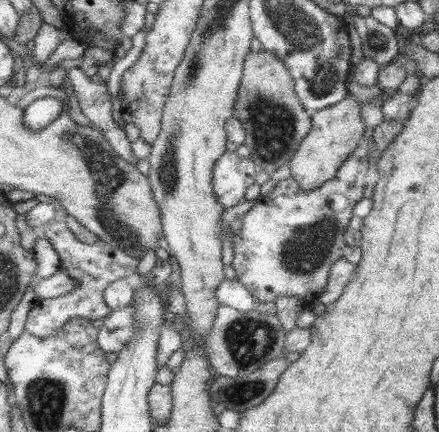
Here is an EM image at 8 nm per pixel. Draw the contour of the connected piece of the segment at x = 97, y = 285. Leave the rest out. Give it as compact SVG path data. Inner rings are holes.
M101 239L96 244L85 243L84 248L68 248L68 252L66 252L66 248L56 248L56 250L58 250L58 255L62 256L64 262L72 264L72 266L68 266L64 270L75 279L78 279L79 284L76 285L74 292L66 296L38 301L30 314L27 331L42 339L50 338L50 336L58 338L60 330L68 328L70 322L76 320L76 318L86 318L86 320L92 321L108 320L112 313L117 310L112 309L106 302L106 290L117 280L138 272L141 259L128 254L123 249L116 248L104 239Z

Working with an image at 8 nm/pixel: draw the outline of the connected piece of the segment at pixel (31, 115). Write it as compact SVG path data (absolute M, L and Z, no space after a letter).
M56 97L36 99L26 108L25 123L34 132L45 129L66 112L68 103Z

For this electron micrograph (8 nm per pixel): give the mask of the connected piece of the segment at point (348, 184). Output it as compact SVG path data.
M361 144L359 148L347 158L338 169L332 180L327 180L317 189L304 192L295 178L290 177L278 180L273 191L260 196L253 201L254 205L243 214L243 225L239 235L231 234L233 246L233 266L238 279L254 298L259 302L274 302L277 296L296 296L304 301L317 298L327 285L328 277L334 262L345 258L348 262L357 265L362 258L362 251L356 245L346 245L343 234L349 227L352 218L352 208L363 198L366 174L368 174L369 157L368 145Z

